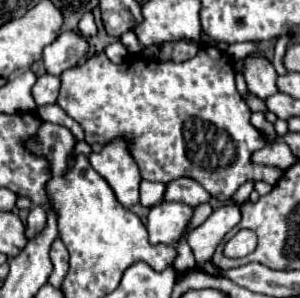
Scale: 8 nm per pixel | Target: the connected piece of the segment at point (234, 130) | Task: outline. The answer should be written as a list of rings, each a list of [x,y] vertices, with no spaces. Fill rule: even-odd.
[[[202,45],[198,55],[184,61],[184,63],[164,63],[164,61],[158,61],[158,59],[144,59],[144,57],[128,57],[124,59],[120,65],[114,65],[106,53],[94,53],[92,57],[88,57],[82,65],[76,65],[72,69],[68,69],[66,73],[62,73],[62,89],[60,89],[60,97],[58,97],[58,105],[66,111],[66,115],[70,115],[74,121],[78,121],[86,133],[86,143],[94,145],[96,141],[100,145],[108,145],[112,139],[124,139],[128,143],[128,151],[132,155],[132,159],[136,161],[138,169],[140,169],[140,175],[142,179],[148,179],[148,181],[162,181],[162,183],[168,183],[172,179],[178,179],[178,177],[192,177],[196,179],[210,195],[218,197],[218,199],[232,199],[232,195],[236,193],[236,189],[252,179],[252,181],[266,181],[270,185],[274,185],[282,171],[280,169],[274,169],[274,167],[266,167],[266,165],[254,165],[250,161],[250,155],[256,151],[256,149],[262,149],[266,145],[266,139],[262,137],[262,133],[250,123],[250,109],[248,105],[242,101],[240,93],[236,91],[236,71],[234,71],[234,65],[232,65],[232,59],[224,53],[224,51],[218,51],[216,47],[210,47],[210,45]]]

